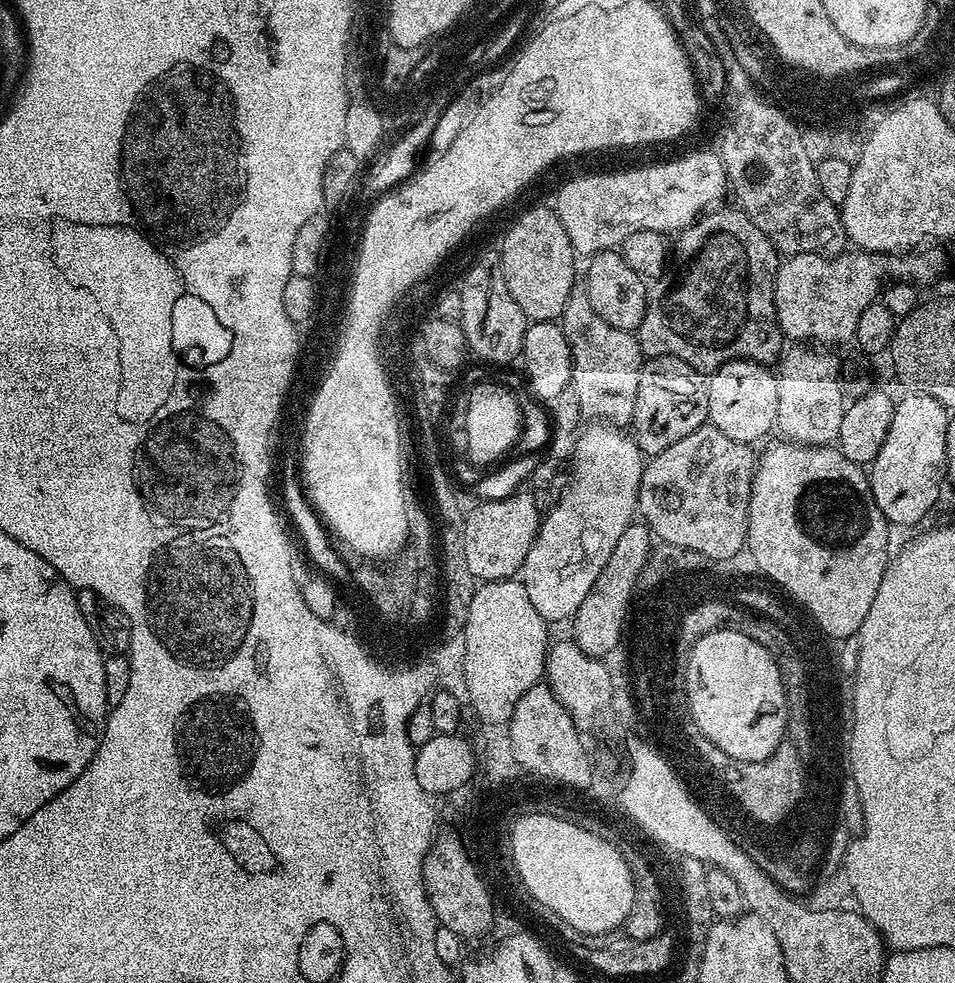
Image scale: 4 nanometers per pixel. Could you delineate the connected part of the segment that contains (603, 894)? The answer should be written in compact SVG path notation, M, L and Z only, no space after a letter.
M540 815L534 818L534 822L524 820L524 823L520 824L520 829L511 829L511 844L516 850L516 860L520 860L520 880L534 899L559 918L568 916L576 928L588 928L588 932L600 932L600 928L619 929L630 914L628 904L632 904L632 884L628 884L628 872L624 872L620 856L616 856L608 844L600 844L596 836L588 836L588 832L572 828L572 824L550 820L549 815Z

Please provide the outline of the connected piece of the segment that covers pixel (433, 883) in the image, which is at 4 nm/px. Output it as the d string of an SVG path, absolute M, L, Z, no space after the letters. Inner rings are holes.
M453 834L437 835L432 842L432 849L423 861L424 889L428 895L430 906L436 915L436 923L446 930L454 930L460 935L463 931L478 930L489 920L488 896L484 896L484 888L480 888L480 880L476 880L476 872L464 858L464 851ZM462 892L467 892L462 897ZM461 906L468 906L468 916L461 912Z

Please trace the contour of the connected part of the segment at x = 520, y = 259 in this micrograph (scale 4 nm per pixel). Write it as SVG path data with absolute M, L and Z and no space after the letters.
M548 209L530 210L530 214L513 228L504 253L498 259L506 278L506 286L510 290L510 298L522 306L522 314L526 314L532 322L559 321L562 310L566 310L566 298L570 298L573 288L578 284L578 253L572 248L570 238L566 238L562 222L553 219Z

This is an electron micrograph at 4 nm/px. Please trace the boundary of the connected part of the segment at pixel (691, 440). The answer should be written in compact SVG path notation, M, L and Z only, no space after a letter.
M709 422L703 428L694 430L694 434L686 434L686 438L674 442L674 446L662 450L662 454L651 457L644 465L636 499L643 523L655 525L663 537L675 541L675 545L681 549L700 549L717 556L720 562L739 557L748 542L748 507L758 463L757 453L752 451L749 445L726 438L722 430Z

